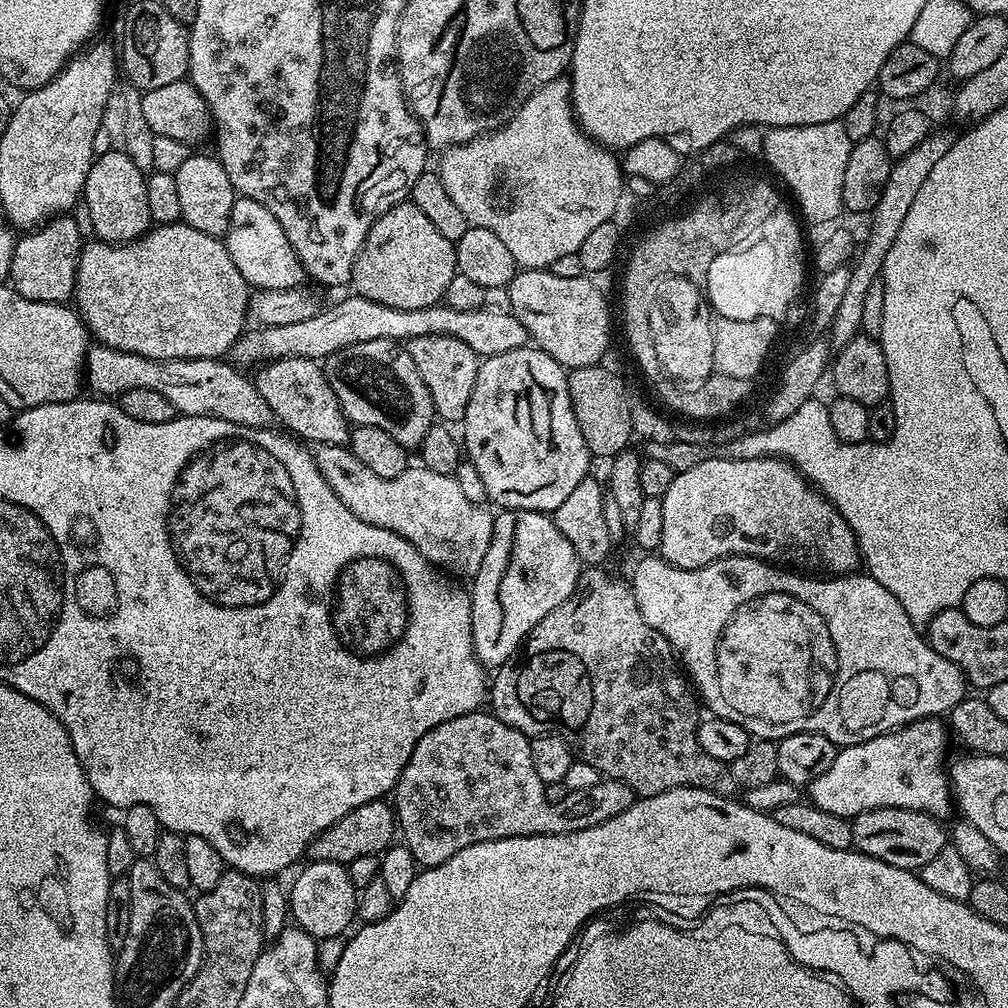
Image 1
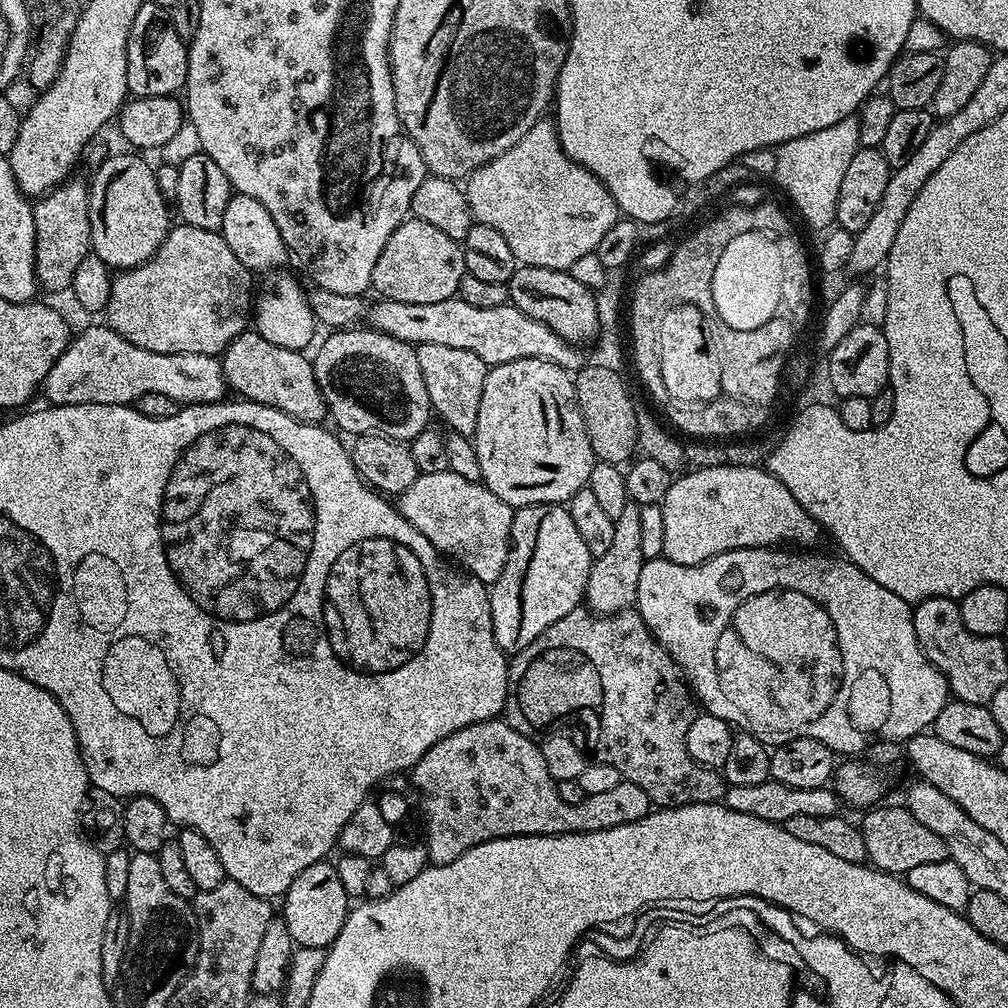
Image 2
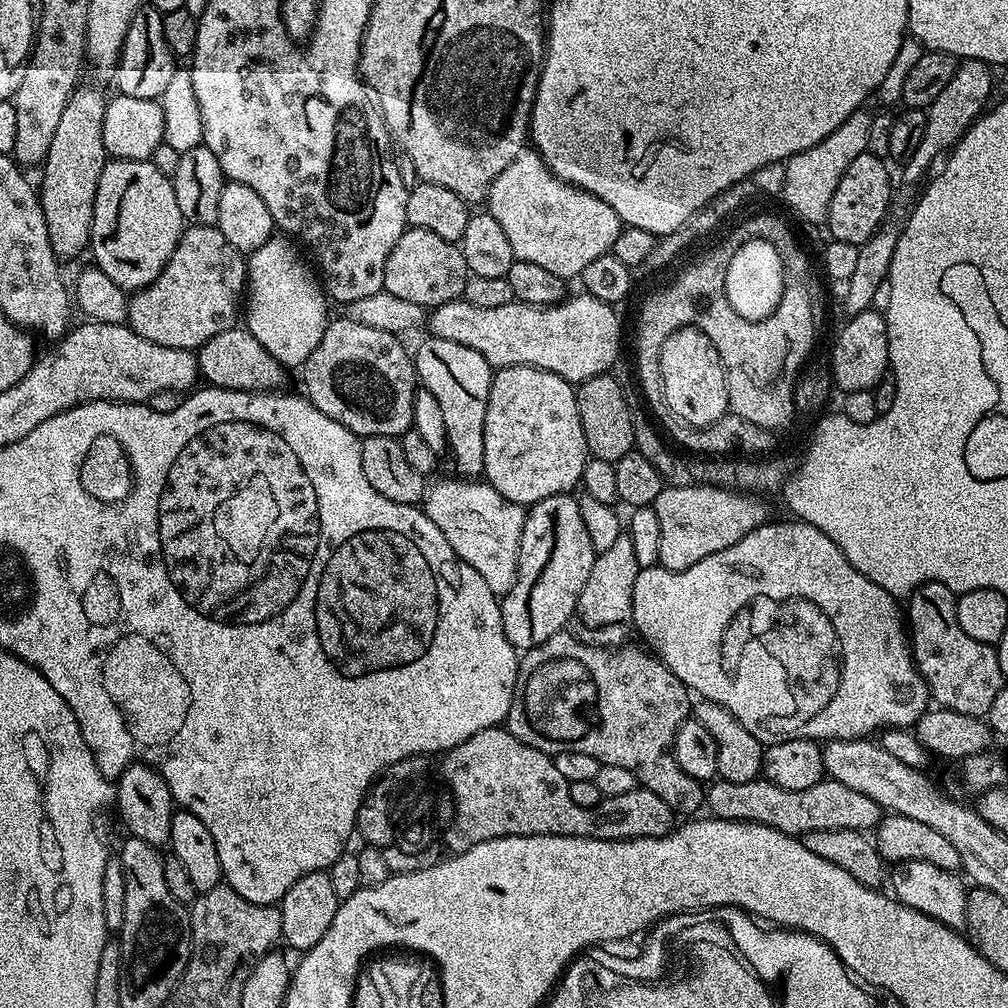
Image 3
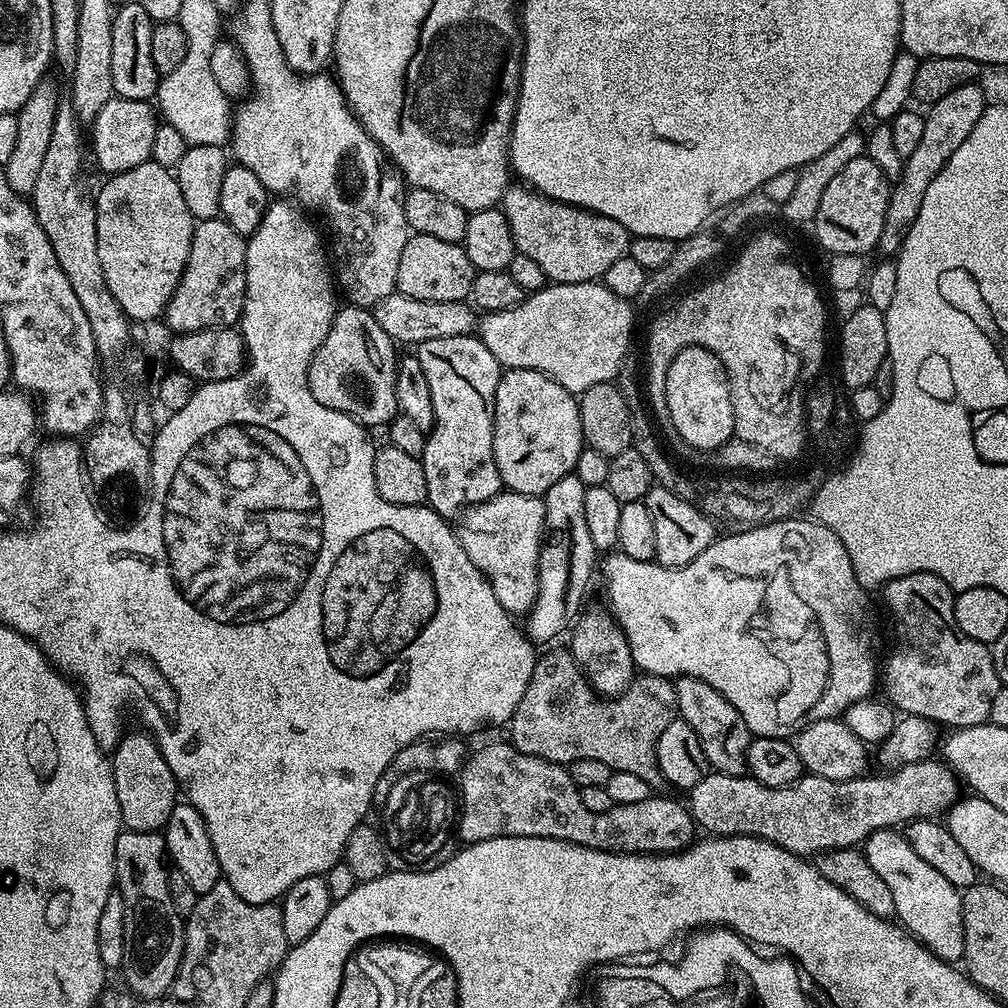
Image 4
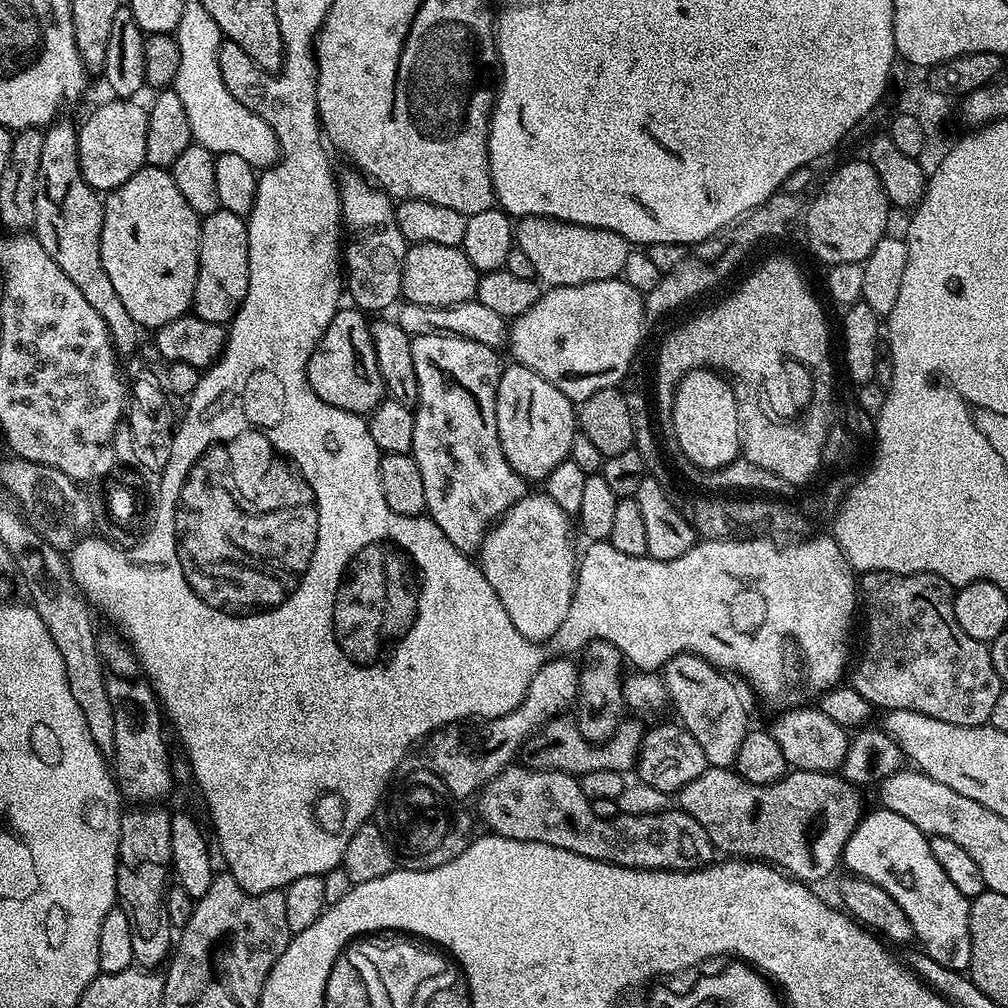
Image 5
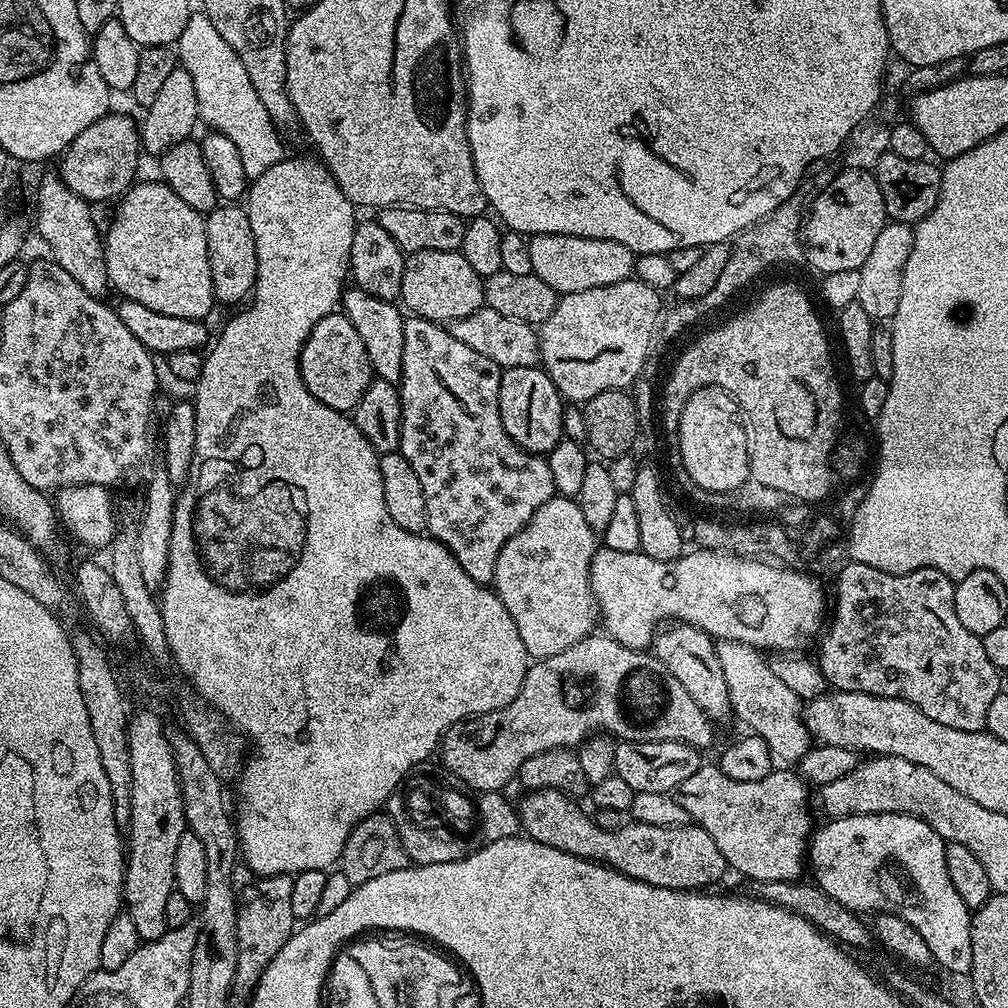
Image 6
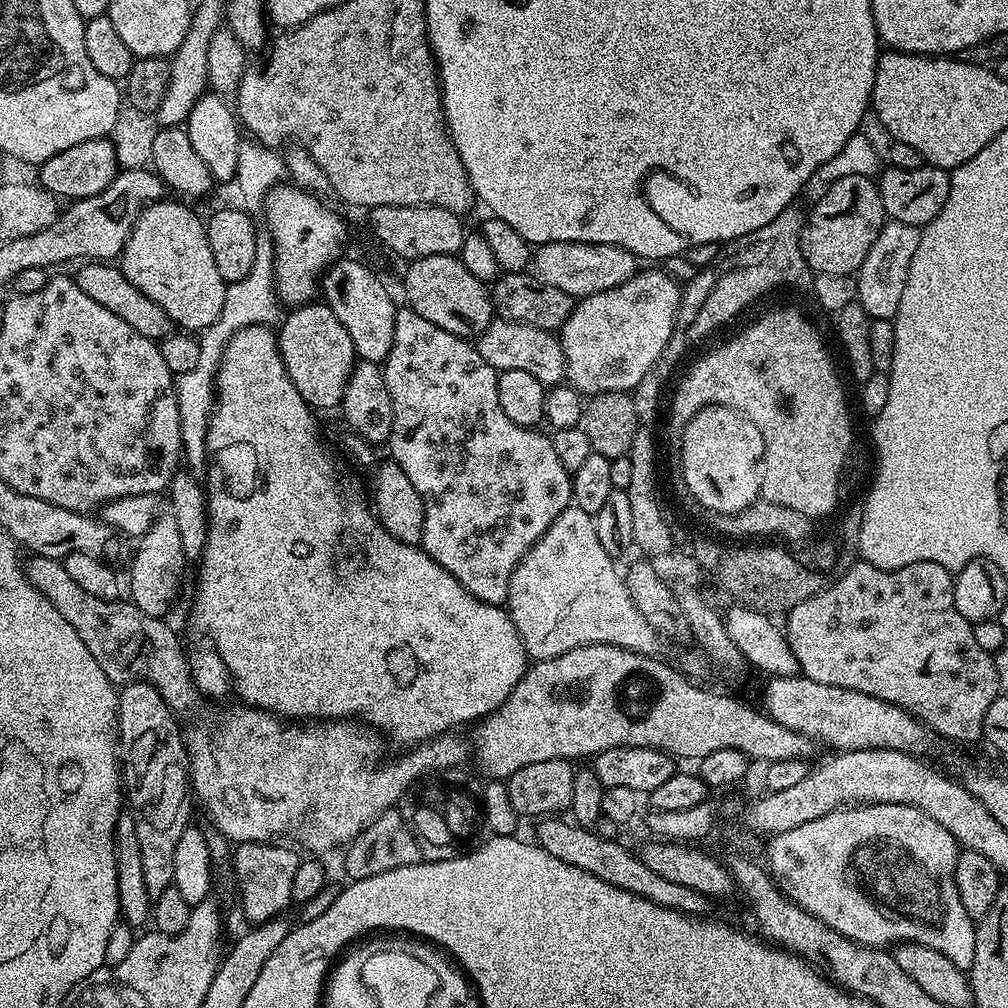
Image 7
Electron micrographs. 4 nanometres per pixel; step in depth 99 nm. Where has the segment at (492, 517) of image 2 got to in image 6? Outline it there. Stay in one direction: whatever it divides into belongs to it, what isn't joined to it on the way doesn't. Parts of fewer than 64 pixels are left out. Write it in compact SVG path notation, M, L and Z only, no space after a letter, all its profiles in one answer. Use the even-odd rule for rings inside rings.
M559 494L551 496L526 527L502 546L496 563L494 592L500 597L500 604L506 606L508 618L516 627L516 636L522 638L522 646L529 657L545 660L550 654L562 654L566 646L574 646L583 636L593 635L595 628L592 627L598 624L598 605L592 596L588 571L597 547L597 533L590 530L575 499Z

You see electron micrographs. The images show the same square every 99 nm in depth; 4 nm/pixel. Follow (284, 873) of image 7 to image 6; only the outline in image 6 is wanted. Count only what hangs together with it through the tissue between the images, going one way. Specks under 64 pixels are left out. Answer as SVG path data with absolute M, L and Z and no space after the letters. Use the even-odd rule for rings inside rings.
M237 863L232 880L236 884L236 933L238 934L238 966L232 979L232 996L241 1002L251 1000L256 984L266 966L286 946L297 923L290 903L294 891L292 876L258 876L247 864Z

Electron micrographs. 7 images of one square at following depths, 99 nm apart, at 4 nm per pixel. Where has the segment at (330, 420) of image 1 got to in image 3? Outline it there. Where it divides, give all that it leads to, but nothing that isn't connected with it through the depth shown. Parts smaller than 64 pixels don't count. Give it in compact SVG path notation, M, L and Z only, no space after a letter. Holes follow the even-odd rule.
M237 326L230 330L222 330L222 334L214 334L210 342L198 349L200 375L213 388L238 390L239 392L271 392L281 387L284 380L285 365L276 359L254 338L247 327Z

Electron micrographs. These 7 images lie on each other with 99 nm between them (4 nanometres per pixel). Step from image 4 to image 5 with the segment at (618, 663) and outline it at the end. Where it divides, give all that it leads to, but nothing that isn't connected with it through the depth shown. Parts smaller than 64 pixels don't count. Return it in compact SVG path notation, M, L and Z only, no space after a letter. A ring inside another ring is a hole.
M591 640L583 649L584 664L580 668L580 691L578 693L578 709L580 716L575 717L580 733L591 744L605 744L616 733L616 727L622 723L626 712L624 702L624 681L620 664L620 652L609 640Z

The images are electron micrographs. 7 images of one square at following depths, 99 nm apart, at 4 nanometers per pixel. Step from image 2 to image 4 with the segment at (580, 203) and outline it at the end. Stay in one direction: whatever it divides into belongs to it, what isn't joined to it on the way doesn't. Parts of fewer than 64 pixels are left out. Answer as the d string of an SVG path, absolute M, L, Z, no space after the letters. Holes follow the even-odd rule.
M509 186L505 190L502 211L506 222L510 222L517 253L538 262L549 281L557 284L599 281L627 253L630 233L614 218L552 200L527 186L519 187Z

